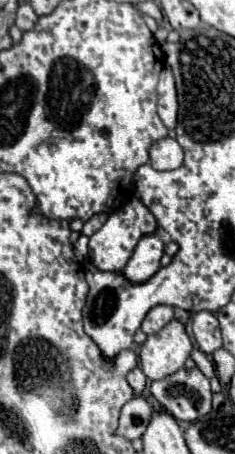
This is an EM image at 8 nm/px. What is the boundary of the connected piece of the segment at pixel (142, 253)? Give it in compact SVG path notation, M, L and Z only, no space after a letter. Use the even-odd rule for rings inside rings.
M158 232L144 234L140 238L132 258L128 260L126 268L122 270L122 274L130 282L144 282L160 268L162 254L164 254L164 242L160 240Z

